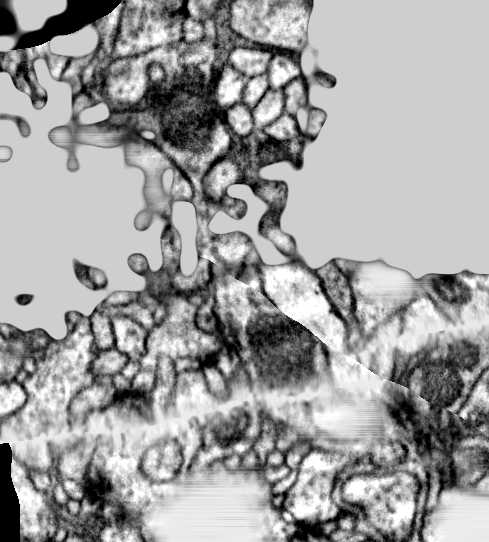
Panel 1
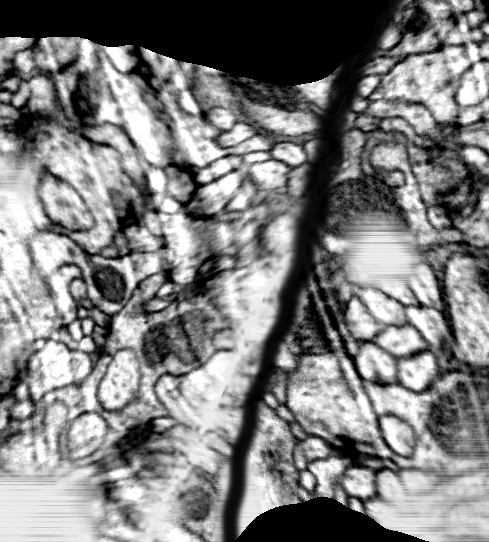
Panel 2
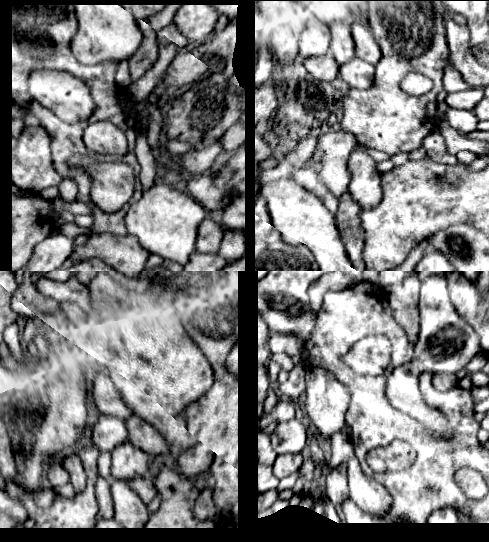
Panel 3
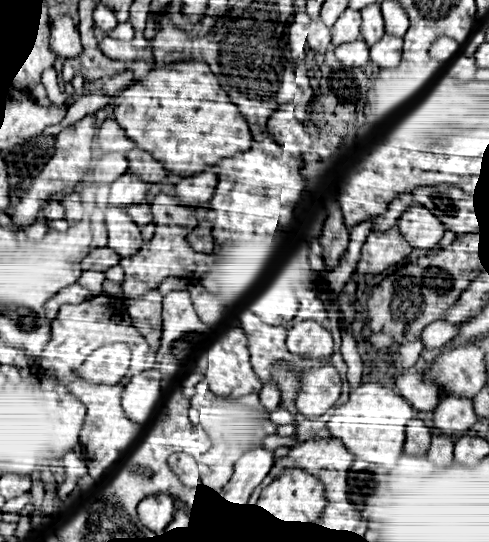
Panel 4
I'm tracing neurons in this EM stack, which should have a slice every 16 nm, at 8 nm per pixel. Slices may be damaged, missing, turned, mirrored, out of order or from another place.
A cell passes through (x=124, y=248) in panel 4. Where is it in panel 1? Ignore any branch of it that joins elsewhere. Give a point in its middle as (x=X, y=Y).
(x=130, y=339)

